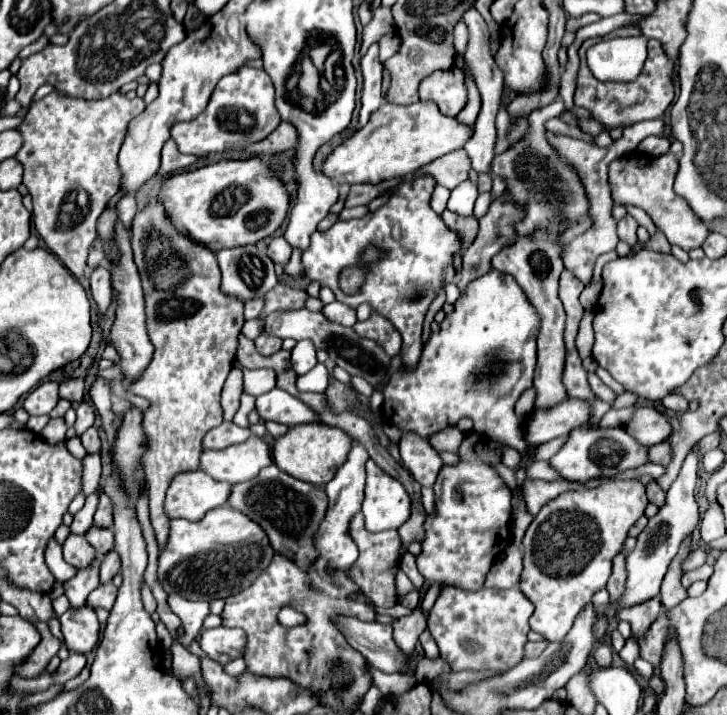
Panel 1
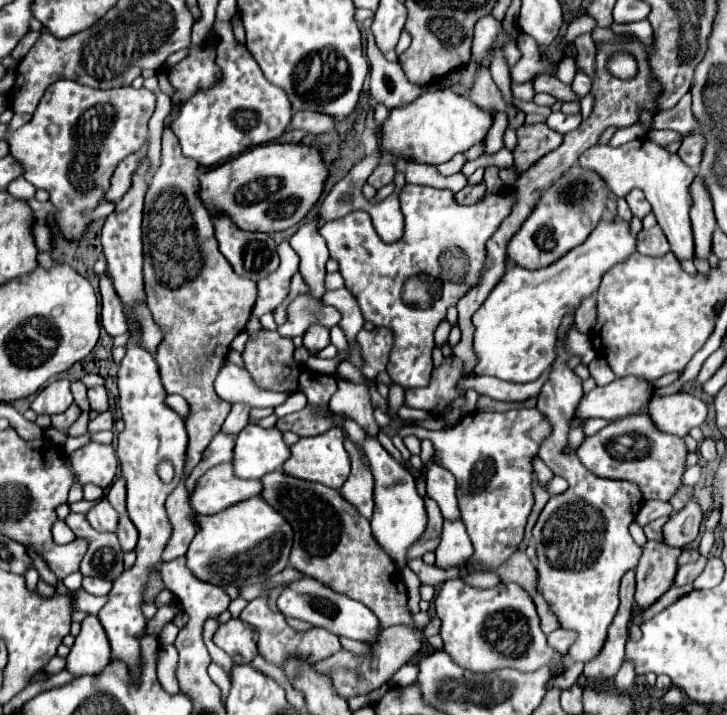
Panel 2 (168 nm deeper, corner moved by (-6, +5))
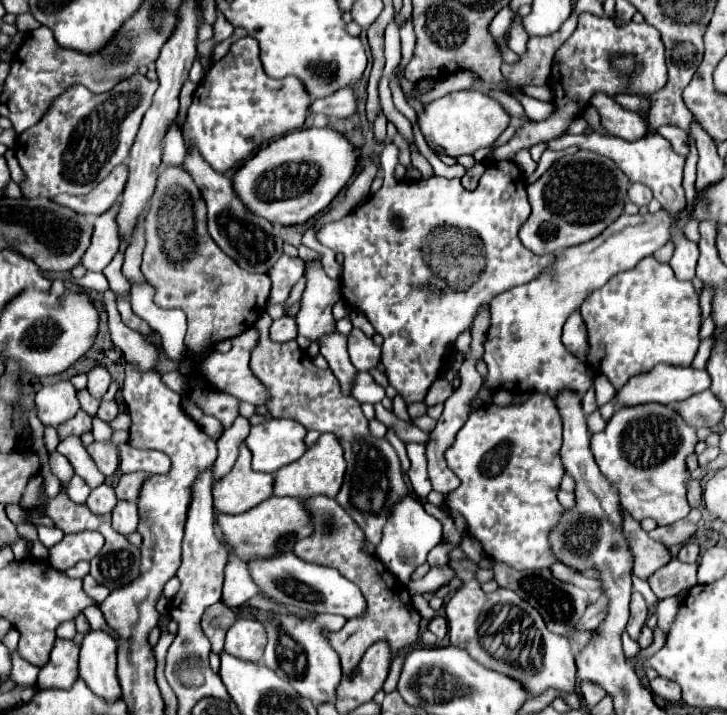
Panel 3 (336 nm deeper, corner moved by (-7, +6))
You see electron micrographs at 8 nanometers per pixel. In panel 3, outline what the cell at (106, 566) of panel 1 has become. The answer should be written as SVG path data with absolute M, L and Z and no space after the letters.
M118 502L114 512L112 512L112 526L116 532L122 536L130 536L136 532L138 524L138 512L136 512L136 502Z

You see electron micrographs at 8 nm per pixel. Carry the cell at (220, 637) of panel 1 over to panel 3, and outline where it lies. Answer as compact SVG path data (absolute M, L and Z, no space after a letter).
M238 618L226 634L224 650L234 658L258 662L266 648L266 630L252 618Z

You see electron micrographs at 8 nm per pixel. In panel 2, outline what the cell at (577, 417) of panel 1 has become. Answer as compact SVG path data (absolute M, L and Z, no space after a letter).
M623 377L615 379L605 387L595 387L591 393L583 395L579 403L579 419L603 417L603 419L621 419L627 415L637 413L639 409L647 407L653 399L655 387L639 377Z

